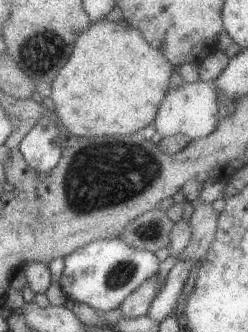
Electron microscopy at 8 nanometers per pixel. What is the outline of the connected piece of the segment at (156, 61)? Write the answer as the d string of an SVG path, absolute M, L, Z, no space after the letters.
M106 19L93 22L89 30L77 38L74 52L51 84L50 94L57 116L70 134L77 137L131 135L156 123L159 108L172 88L171 80L177 68L159 48L151 46L135 26L124 19L118 22Z

